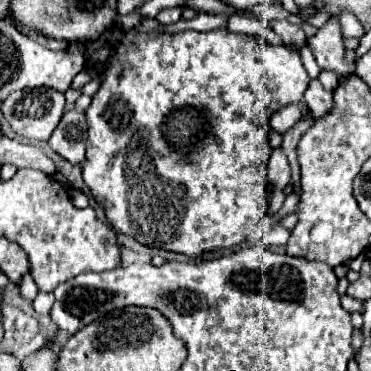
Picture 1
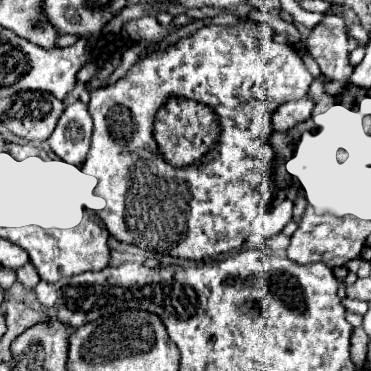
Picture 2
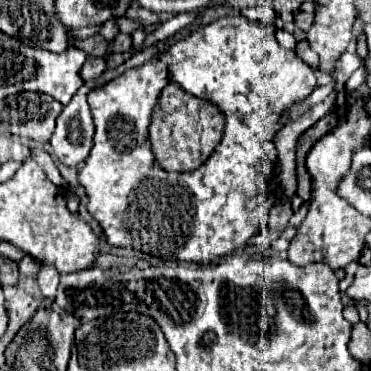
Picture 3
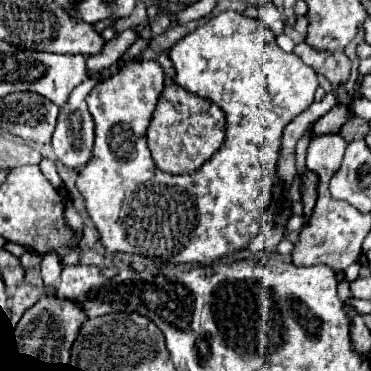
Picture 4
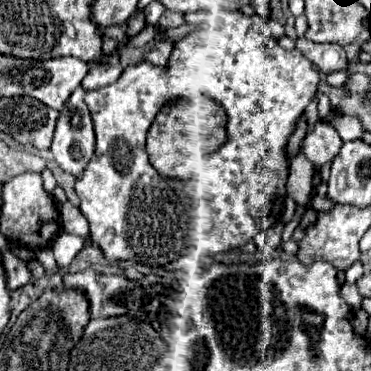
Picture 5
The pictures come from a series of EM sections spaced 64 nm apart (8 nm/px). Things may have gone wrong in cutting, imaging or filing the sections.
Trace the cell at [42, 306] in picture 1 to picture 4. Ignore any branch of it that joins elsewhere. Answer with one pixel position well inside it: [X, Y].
[51, 268]

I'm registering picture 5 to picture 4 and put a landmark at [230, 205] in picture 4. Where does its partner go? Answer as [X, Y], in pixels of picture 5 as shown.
[231, 201]

